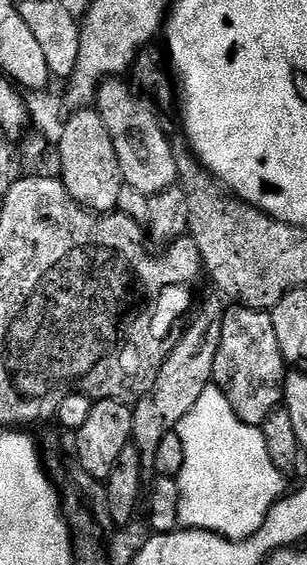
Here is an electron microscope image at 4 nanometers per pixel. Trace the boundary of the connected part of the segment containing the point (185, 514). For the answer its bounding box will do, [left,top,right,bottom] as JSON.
[177,384,286,538]

